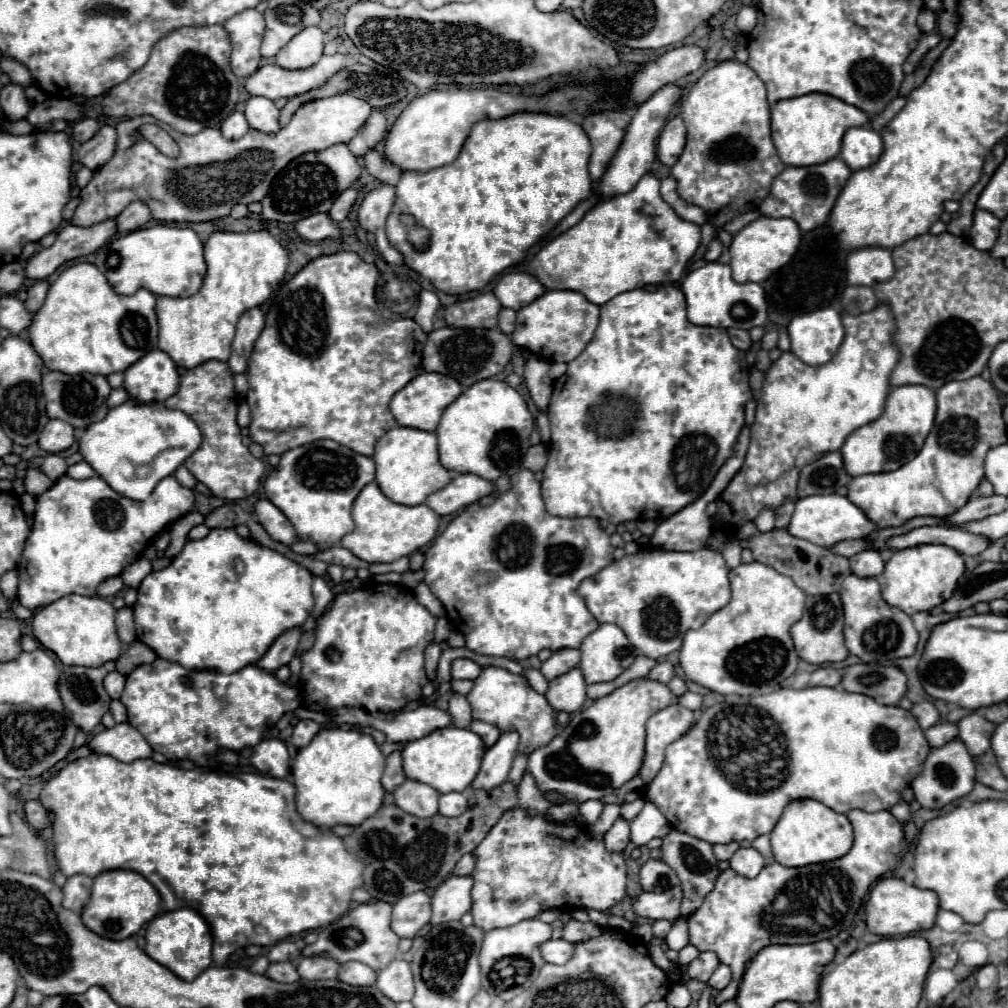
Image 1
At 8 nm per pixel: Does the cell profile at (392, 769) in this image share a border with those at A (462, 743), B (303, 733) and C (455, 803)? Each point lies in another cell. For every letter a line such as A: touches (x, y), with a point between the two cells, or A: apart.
A: touches (402, 766)
B: apart
C: apart

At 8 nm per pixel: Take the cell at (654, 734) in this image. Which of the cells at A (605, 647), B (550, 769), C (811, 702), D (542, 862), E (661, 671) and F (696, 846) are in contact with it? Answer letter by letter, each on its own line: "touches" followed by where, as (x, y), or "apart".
A: apart
B: touches (645, 734)
C: touches (669, 745)
D: apart
E: apart
F: apart

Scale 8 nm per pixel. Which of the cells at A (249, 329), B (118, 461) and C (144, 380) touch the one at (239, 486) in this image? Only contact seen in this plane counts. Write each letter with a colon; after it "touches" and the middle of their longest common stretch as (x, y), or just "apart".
A: touches (229, 368)
B: touches (193, 421)
C: touches (174, 393)

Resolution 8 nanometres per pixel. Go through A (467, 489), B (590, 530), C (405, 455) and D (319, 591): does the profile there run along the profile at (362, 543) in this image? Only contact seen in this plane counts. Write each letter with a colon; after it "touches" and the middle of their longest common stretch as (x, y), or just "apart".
A: touches (431, 509)
B: touches (432, 541)
C: touches (391, 499)
D: apart

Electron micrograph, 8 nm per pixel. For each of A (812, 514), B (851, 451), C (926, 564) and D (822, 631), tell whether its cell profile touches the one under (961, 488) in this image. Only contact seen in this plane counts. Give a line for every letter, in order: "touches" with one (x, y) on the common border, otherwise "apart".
A: touches (862, 511)
B: touches (917, 452)
C: apart
D: apart

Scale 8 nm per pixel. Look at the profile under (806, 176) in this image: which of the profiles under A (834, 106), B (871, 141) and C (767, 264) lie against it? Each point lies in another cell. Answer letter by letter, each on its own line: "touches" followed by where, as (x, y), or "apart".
A: touches (808, 165)
B: touches (847, 165)
C: touches (785, 217)

